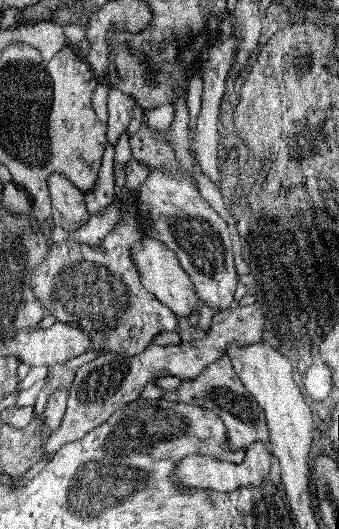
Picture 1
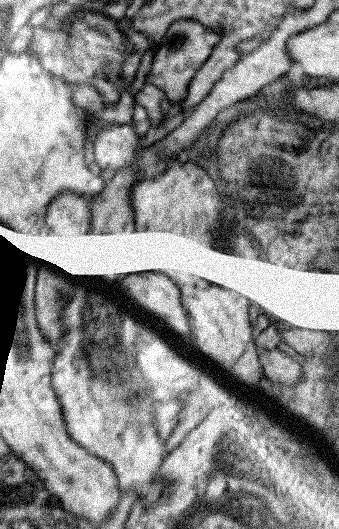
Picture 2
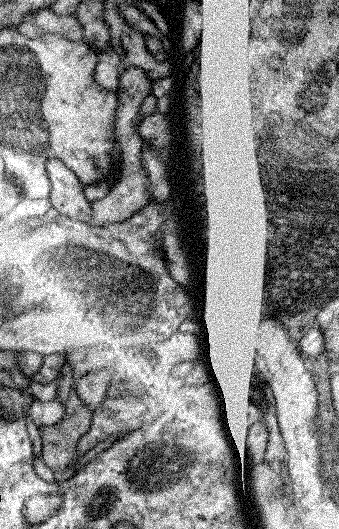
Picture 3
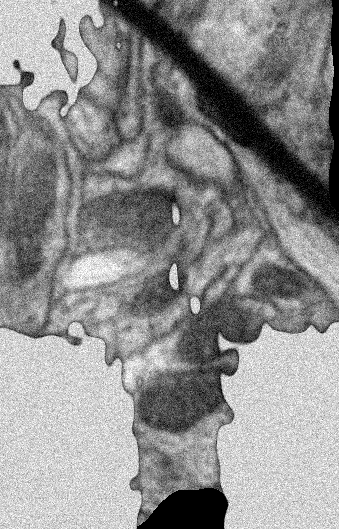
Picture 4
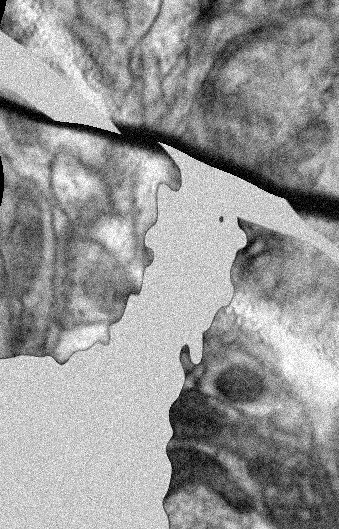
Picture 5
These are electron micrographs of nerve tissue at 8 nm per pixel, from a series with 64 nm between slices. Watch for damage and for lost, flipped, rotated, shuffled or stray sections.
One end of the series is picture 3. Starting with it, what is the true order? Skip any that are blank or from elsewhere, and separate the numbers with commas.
3, 1, 4, 5, 2

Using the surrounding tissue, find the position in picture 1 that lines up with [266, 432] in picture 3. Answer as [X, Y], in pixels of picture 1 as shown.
[265, 463]

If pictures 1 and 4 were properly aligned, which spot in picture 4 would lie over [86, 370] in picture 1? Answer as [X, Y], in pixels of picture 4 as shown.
[128, 294]

